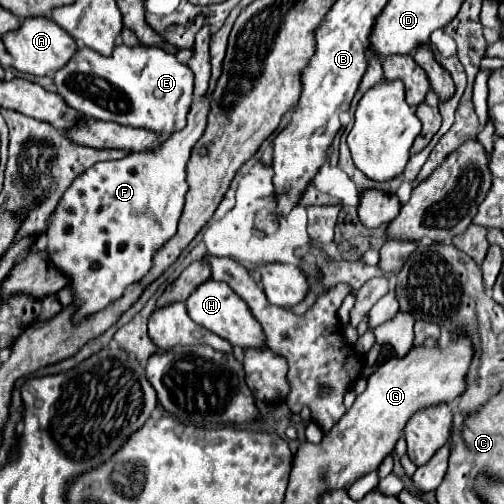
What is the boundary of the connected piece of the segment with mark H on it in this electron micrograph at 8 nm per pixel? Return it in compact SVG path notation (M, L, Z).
M207 280L205 284L201 284L185 302L187 312L191 316L193 322L197 322L199 326L215 332L217 336L225 338L231 346L237 348L259 348L265 350L265 334L261 324L255 320L255 316L251 314L249 306L233 292L233 288L225 282L215 282L215 280Z

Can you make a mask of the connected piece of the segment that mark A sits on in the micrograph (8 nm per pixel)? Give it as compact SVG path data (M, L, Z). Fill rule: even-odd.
M51 18L21 20L19 30L3 36L3 44L15 60L13 68L33 76L53 76L59 68L67 66L67 62L77 54L77 48L79 48L75 38L63 32L63 28L59 28L59 24L55 24Z

